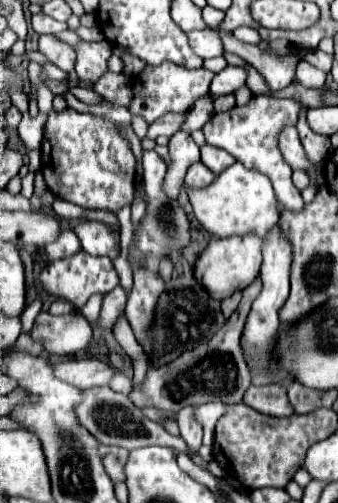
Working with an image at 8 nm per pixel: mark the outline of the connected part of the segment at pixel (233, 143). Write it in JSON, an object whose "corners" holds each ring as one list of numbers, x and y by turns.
{"corners":[[258,95,244,106,235,106,226,113,214,113,212,119,202,127,202,133,206,137,206,145,226,149,230,155,236,157,236,161,244,163,248,169,256,169,256,171,264,173,266,177,270,177,280,203,286,209,298,211,298,209,302,209,304,201,300,197,300,191,292,185,292,169,282,159,276,137,284,125,296,125,299,114,300,105,292,99]]}

